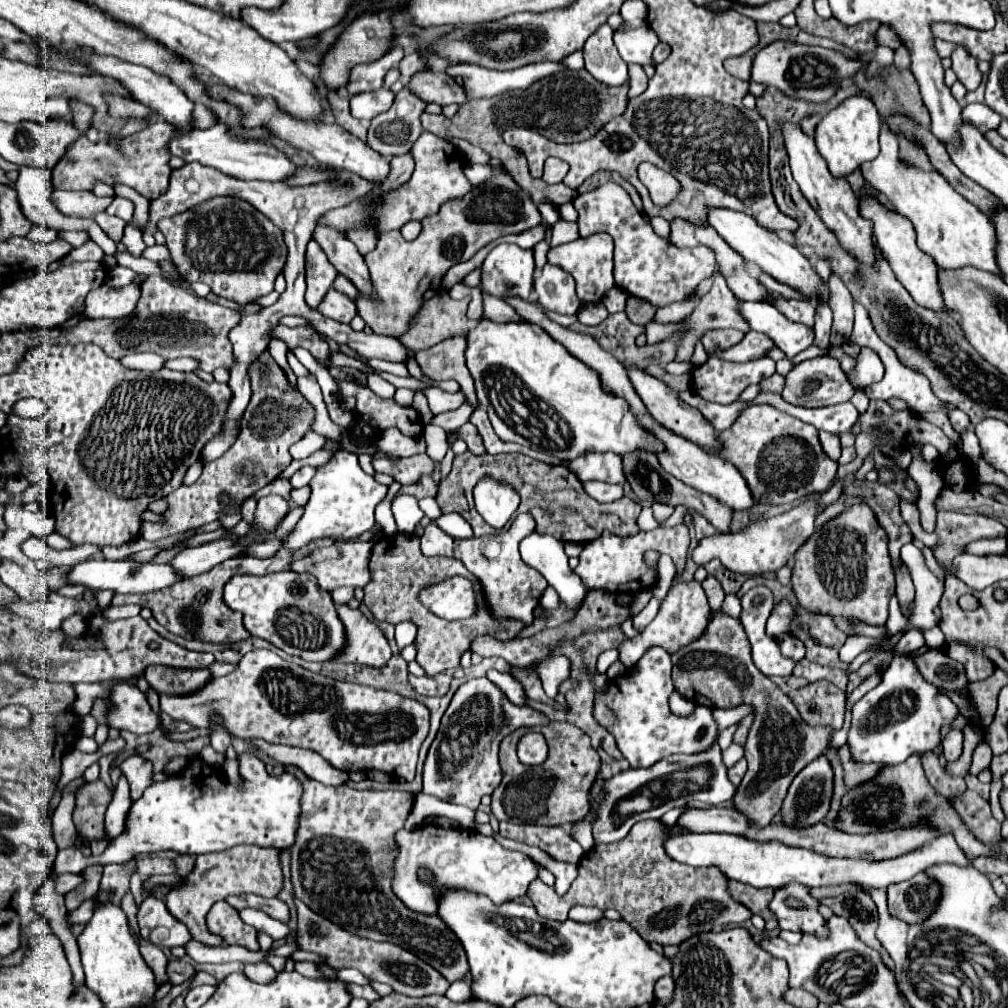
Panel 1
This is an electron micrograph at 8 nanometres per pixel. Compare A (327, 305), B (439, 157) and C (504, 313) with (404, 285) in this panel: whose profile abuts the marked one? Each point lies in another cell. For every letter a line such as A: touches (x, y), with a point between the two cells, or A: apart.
A: touches (356, 307)
B: touches (444, 203)
C: apart

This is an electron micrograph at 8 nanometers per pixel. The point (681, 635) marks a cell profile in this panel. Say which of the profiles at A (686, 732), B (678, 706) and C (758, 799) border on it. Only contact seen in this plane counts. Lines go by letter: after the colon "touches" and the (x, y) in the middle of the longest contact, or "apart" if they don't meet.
A: touches (647, 650)
B: apart
C: touches (693, 640)

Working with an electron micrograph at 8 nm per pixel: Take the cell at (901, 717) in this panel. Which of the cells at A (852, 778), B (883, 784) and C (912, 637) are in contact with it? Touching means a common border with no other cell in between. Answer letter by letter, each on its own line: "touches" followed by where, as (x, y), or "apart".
A: touches (860, 762)
B: touches (901, 762)
C: touches (904, 655)

